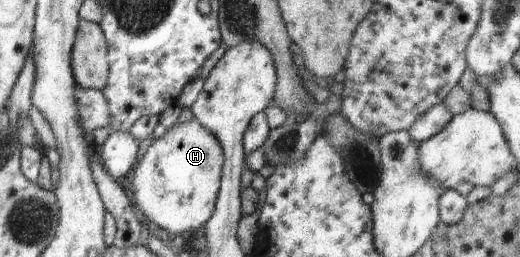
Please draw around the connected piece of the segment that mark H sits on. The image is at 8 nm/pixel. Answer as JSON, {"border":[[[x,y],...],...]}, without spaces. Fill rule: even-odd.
{"border":[[[196,118],[174,124],[162,137],[155,139],[138,161],[132,176],[136,205],[148,221],[158,225],[161,234],[169,238],[175,235],[190,237],[212,217],[221,186],[224,160],[219,139]]]}

